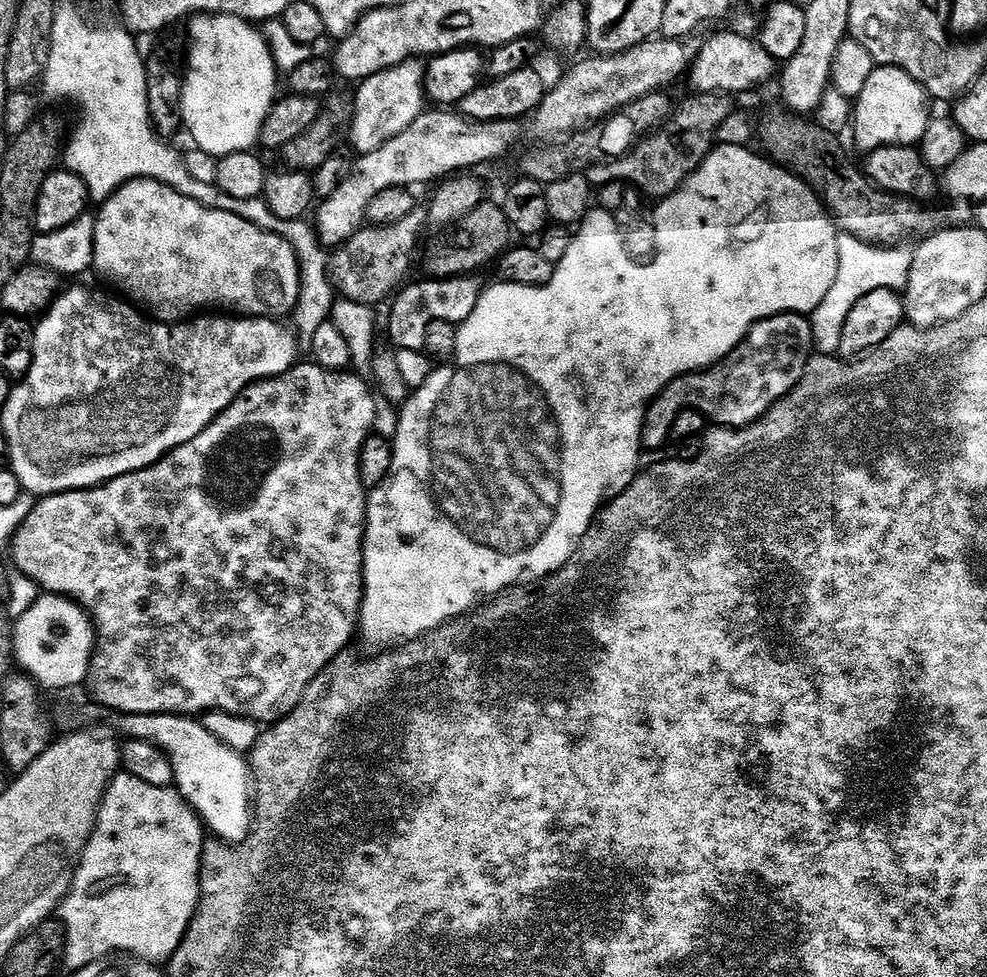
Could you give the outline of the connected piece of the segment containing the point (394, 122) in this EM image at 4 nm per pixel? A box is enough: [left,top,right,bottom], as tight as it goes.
[350,62,426,153]

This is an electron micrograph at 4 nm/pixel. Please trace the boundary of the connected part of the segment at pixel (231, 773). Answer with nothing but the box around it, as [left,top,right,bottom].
[162,714,250,846]

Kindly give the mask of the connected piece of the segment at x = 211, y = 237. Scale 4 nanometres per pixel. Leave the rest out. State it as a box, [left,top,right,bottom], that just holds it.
[92,178,300,322]

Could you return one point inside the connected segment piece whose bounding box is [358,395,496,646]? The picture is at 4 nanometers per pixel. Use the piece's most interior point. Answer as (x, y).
(419, 571)

